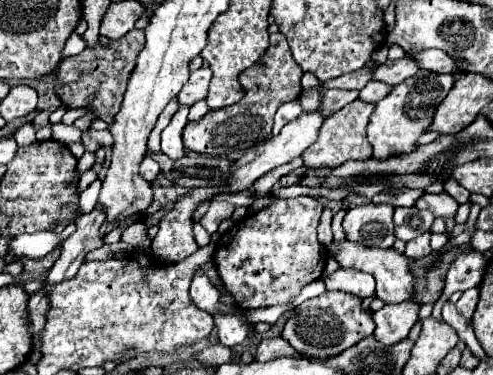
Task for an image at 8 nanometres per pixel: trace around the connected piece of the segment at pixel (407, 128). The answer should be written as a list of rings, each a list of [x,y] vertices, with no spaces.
[[[420,71],[418,75],[406,79],[404,83],[396,85],[388,97],[376,103],[376,109],[370,117],[368,125],[368,141],[374,149],[376,159],[386,159],[388,155],[402,155],[416,151],[416,143],[420,135],[424,135],[434,119],[434,113],[440,105],[440,101],[448,95],[452,89],[454,77],[444,73],[432,73],[432,71]]]

